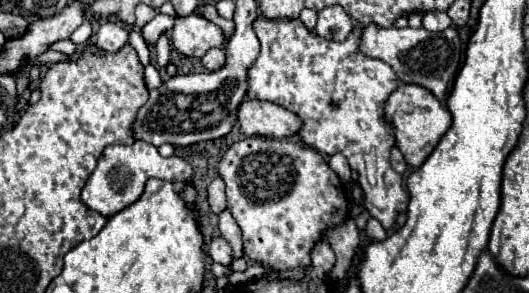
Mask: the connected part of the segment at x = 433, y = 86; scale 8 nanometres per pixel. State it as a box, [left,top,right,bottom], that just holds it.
[359,24,461,102]

